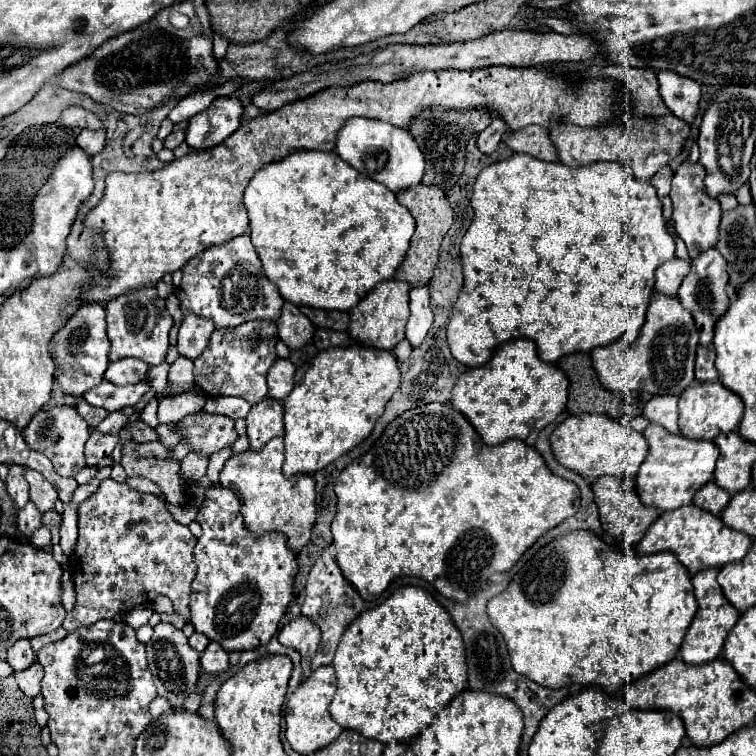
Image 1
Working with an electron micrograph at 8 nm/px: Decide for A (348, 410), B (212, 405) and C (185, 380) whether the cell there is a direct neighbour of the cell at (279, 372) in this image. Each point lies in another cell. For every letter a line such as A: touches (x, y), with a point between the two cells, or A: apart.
A: touches (293, 386)
B: apart
C: apart

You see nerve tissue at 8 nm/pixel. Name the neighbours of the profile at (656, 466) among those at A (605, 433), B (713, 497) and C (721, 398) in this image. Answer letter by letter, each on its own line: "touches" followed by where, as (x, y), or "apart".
A: touches (647, 447)
B: touches (699, 489)
C: touches (694, 439)

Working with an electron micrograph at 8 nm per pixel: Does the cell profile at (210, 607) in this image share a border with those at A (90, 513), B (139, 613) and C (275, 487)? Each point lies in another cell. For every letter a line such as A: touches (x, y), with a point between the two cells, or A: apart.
A: touches (192, 579)
B: apart
C: touches (245, 525)

